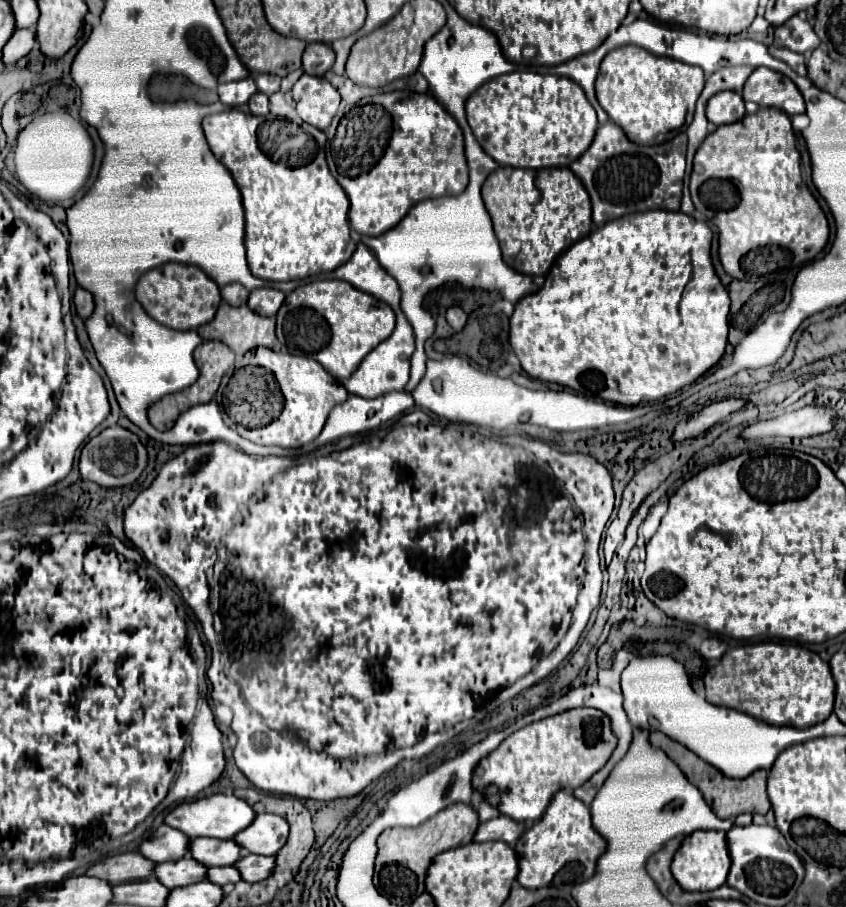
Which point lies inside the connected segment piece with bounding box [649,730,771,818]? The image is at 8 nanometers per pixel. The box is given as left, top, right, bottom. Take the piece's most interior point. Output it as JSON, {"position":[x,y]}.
{"position":[724,795]}

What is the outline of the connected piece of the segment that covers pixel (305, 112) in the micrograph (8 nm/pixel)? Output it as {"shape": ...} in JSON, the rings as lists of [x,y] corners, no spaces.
{"shape":[[[303,74],[293,86],[297,114],[311,126],[325,130],[341,102],[339,92],[319,76]]]}

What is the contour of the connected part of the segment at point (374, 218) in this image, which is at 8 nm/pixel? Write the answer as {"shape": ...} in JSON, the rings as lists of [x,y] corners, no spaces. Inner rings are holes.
{"shape":[[[383,92],[361,98],[341,110],[329,130],[335,130],[327,152],[329,170],[351,200],[351,226],[363,236],[391,230],[421,200],[447,196],[449,182],[453,196],[469,184],[463,132],[429,94]]]}

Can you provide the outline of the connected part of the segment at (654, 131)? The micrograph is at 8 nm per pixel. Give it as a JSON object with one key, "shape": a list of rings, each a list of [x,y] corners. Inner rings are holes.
{"shape":[[[621,46],[611,50],[603,58],[595,90],[603,110],[611,118],[615,118],[613,122],[619,124],[623,132],[631,136],[631,140],[635,140],[637,144],[663,144],[663,140],[671,140],[671,136],[687,130],[687,124],[691,124],[693,120],[695,102],[703,90],[703,84],[705,84],[705,74],[697,66],[689,66],[671,58],[653,56],[639,46]]]}

